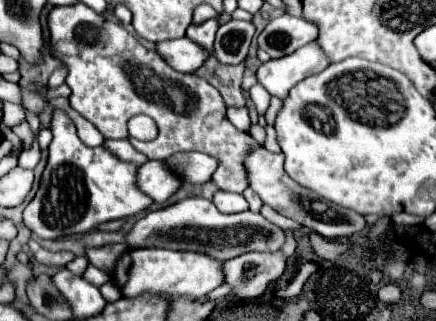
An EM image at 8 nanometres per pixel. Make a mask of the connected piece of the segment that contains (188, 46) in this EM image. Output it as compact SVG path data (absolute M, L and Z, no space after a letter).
M188 37L158 43L158 53L168 61L170 67L182 73L194 73L208 59L208 51L198 47L198 43L190 41Z

